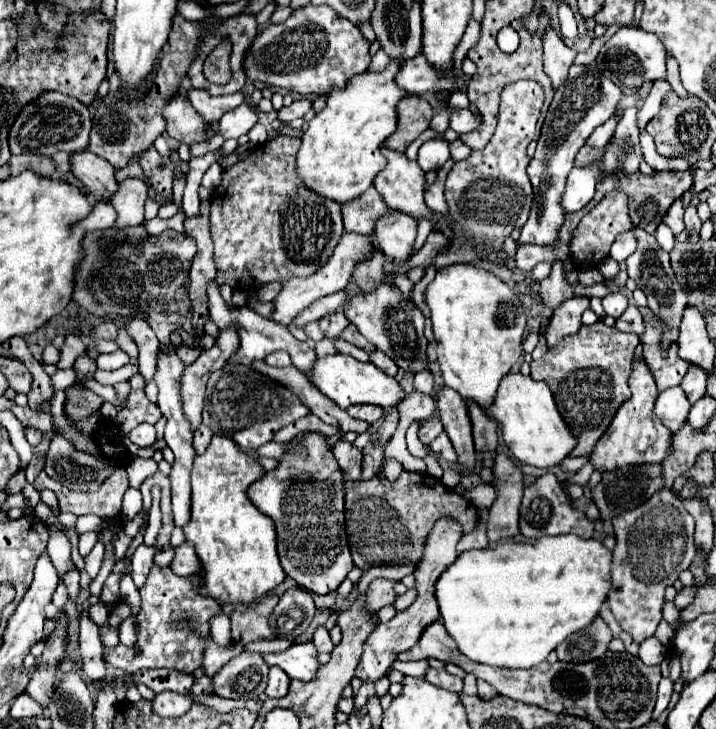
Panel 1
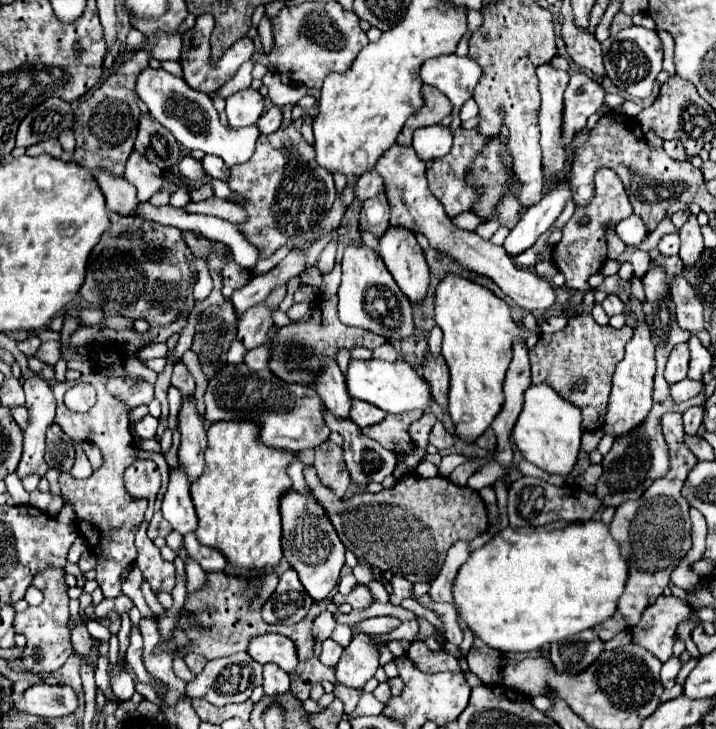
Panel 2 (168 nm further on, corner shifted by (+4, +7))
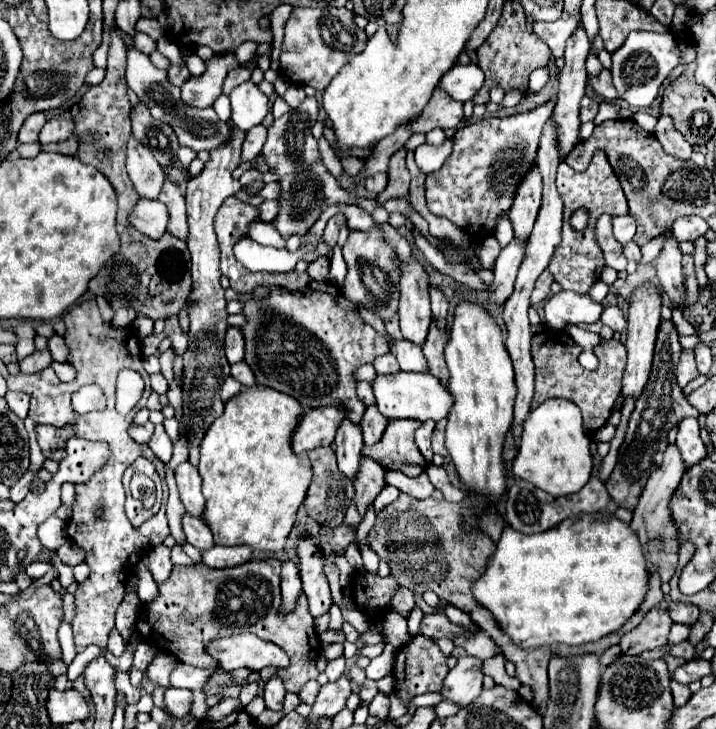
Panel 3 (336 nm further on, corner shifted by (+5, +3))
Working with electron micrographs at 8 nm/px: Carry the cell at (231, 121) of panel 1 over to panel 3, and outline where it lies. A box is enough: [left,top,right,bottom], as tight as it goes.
[230,81,268,131]

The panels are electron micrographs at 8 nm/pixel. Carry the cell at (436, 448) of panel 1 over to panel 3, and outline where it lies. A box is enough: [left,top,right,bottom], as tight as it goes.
[432,419,448,457]

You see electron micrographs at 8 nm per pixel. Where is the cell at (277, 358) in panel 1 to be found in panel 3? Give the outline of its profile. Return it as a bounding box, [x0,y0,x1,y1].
[230,361,256,387]

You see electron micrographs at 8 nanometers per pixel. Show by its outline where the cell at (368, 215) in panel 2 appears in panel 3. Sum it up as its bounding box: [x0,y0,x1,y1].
[378,149,410,201]

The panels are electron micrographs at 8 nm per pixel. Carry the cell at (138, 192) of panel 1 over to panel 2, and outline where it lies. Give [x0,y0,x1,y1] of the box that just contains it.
[123,153,161,201]

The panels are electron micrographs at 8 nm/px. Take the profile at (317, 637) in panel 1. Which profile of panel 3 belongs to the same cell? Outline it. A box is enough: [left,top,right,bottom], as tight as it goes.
[324,657,346,681]

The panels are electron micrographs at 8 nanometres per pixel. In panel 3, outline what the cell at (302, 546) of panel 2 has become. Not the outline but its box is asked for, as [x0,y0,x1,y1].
[298,539,332,619]

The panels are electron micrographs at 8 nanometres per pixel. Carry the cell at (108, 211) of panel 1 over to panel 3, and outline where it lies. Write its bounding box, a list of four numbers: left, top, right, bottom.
[234,239,333,273]

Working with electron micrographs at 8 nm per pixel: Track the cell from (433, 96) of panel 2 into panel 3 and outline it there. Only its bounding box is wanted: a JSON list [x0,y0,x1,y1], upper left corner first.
[412,87,464,133]

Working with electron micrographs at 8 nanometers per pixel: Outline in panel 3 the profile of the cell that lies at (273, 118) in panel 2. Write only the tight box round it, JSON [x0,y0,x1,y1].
[240,125,266,163]

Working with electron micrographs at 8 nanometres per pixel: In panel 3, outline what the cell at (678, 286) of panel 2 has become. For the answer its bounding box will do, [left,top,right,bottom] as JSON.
[656,237,684,303]

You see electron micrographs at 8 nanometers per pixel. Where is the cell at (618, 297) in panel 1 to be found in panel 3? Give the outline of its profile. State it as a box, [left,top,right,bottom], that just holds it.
[602,305,626,333]

